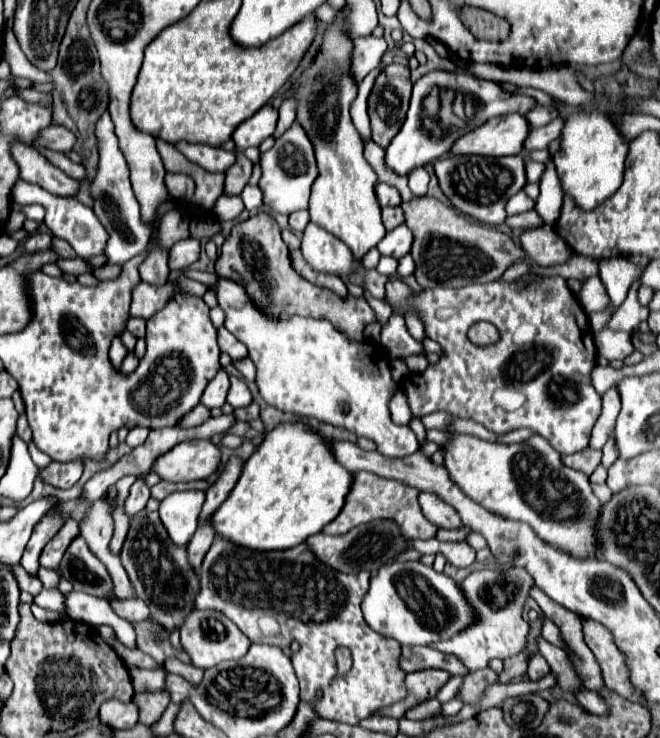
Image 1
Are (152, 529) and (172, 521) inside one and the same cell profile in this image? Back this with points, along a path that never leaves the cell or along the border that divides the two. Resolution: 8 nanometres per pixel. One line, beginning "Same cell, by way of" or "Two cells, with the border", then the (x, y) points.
Two cells, with the border (158, 510), (161, 523), (169, 534), (169, 539), (172, 539), (172, 542), (175, 544), (175, 547), (186, 547)

